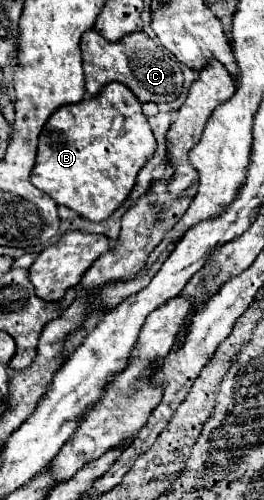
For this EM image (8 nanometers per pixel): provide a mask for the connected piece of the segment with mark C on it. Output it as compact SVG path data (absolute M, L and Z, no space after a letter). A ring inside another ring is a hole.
M87 31L81 37L83 69L85 69L85 87L91 95L97 95L107 83L119 81L127 85L141 103L169 103L179 97L183 85L183 73L179 61L167 49L159 47L145 33L131 33L117 43L105 41L97 31Z

